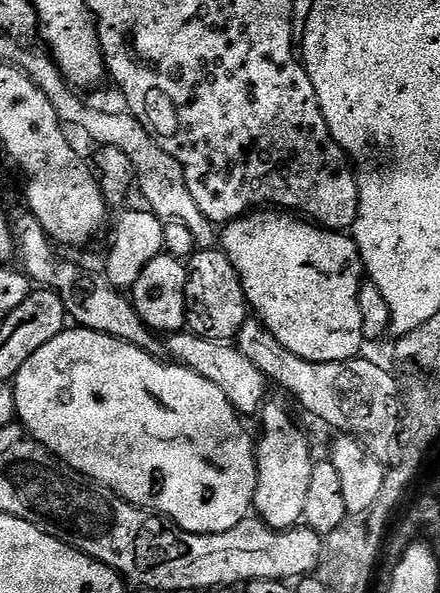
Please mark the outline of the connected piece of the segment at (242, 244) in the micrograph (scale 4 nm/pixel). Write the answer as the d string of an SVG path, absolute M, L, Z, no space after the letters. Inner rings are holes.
M255 210L246 216L240 216L239 219L231 221L230 224L222 229L221 249L228 256L229 262L236 268L236 272L243 282L244 294L250 311L270 330L273 338L277 338L277 342L281 342L281 346L285 346L285 350L297 354L297 358L305 358L311 364L354 360L360 355L359 347L364 347L365 341L363 338L363 327L361 326L359 285L365 269L363 267L363 259L359 256L359 248L350 235L344 234L339 230L328 230L314 222L308 222L298 215L288 214L283 210Z

